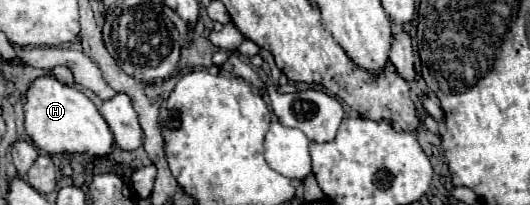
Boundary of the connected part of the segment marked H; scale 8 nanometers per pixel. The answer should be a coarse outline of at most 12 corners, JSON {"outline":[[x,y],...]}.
{"outline":[[29,85],[25,129],[45,153],[111,151],[113,133],[79,87]]}

